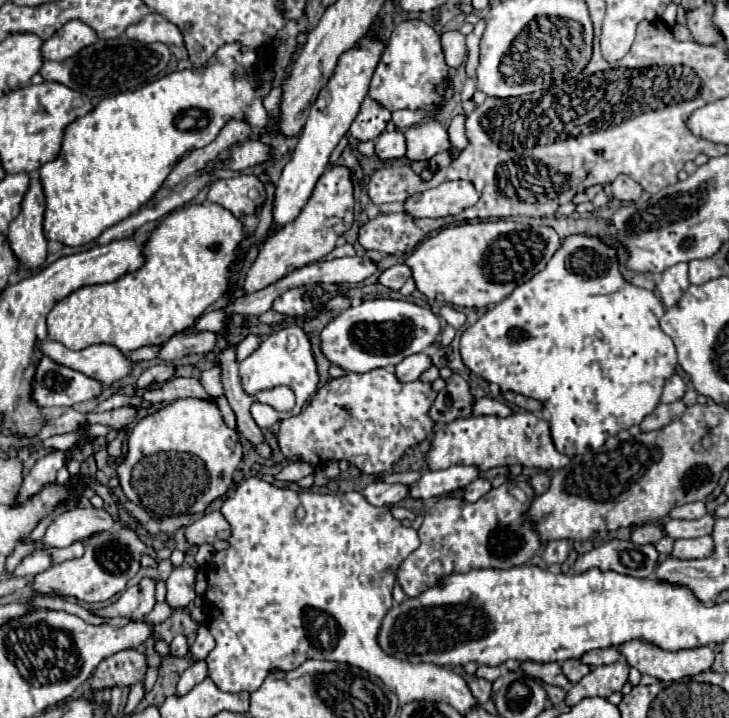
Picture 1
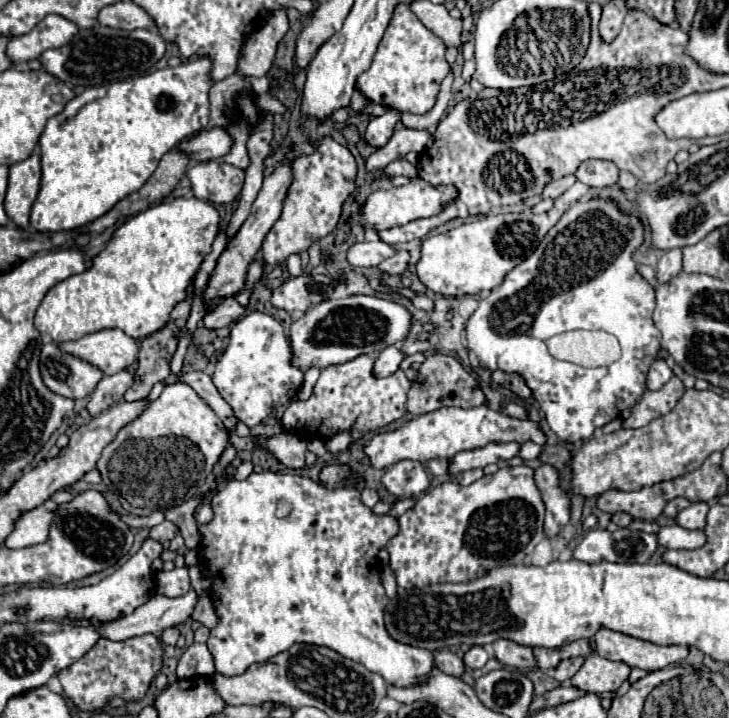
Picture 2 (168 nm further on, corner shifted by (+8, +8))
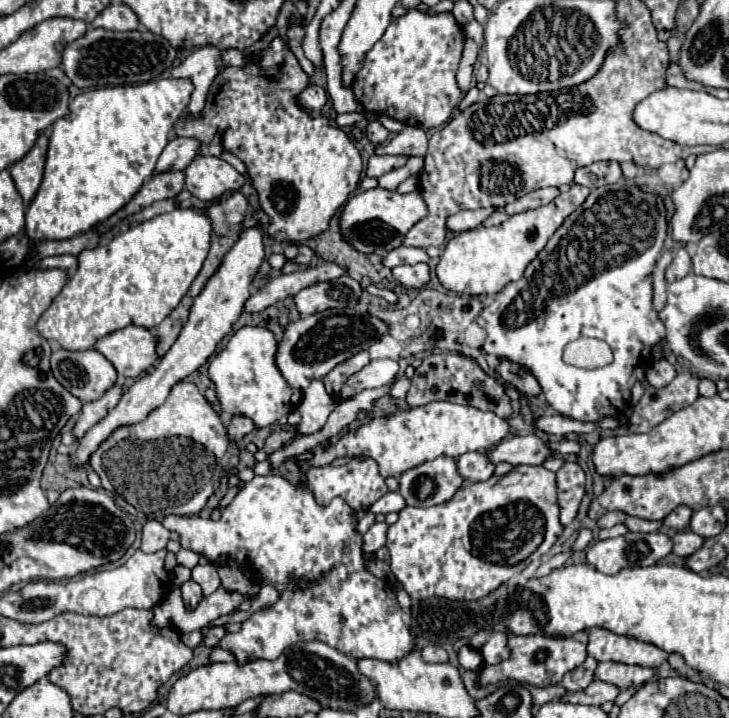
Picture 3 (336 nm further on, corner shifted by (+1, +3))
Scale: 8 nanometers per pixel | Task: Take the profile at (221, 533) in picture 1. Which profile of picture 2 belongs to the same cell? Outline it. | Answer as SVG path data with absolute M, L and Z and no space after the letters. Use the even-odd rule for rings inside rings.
M165 520L163 524L149 528L149 538L157 540L157 542L169 542L177 532L179 532L179 530L177 530L177 526L175 526L173 522Z

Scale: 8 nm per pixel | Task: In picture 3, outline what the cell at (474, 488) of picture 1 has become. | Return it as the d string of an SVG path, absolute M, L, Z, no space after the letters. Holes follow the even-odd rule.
M484 451L464 453L458 459L458 473L470 483L478 483L478 481L486 481L492 477L494 465L488 461Z

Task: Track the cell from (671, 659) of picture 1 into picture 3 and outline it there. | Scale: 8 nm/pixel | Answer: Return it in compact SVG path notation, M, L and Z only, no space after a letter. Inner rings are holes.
M594 627L588 631L588 635L588 655L592 655L596 661L616 661L652 669L658 669L664 661L668 661L668 653L656 645L632 637L622 637L608 629Z

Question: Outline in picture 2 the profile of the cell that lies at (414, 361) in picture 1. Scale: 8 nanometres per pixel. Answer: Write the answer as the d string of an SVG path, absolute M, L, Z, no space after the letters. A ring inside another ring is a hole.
M395 346L383 348L383 350L379 352L379 356L375 358L373 374L375 374L375 376L391 376L391 374L399 368L399 364L401 364L403 358L405 358L403 352L397 350Z

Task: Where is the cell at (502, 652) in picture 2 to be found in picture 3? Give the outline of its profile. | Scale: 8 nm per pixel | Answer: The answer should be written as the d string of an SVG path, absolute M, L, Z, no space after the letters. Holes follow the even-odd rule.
M496 629L492 637L482 645L480 653L484 657L484 665L494 665L494 663L500 663L502 659L508 659L510 647L506 643L506 635L500 629Z

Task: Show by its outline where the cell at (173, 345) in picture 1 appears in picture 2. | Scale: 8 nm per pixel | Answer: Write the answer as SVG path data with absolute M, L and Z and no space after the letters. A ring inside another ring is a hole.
M227 298L219 304L217 310L209 312L203 318L203 324L205 324L205 328L223 328L223 326L233 324L241 316L245 316L245 306L241 306L237 302L237 298Z

